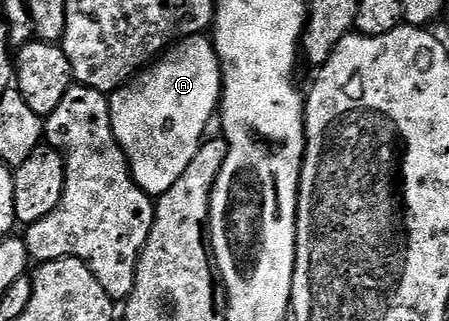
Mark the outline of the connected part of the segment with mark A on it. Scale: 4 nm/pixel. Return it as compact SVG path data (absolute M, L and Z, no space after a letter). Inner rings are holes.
M206 33L183 37L170 46L153 63L146 66L136 77L109 94L112 131L119 147L124 151L130 173L143 191L151 195L161 195L184 175L184 167L192 163L196 151L207 136L210 116L215 116L222 95L222 64L213 40Z

